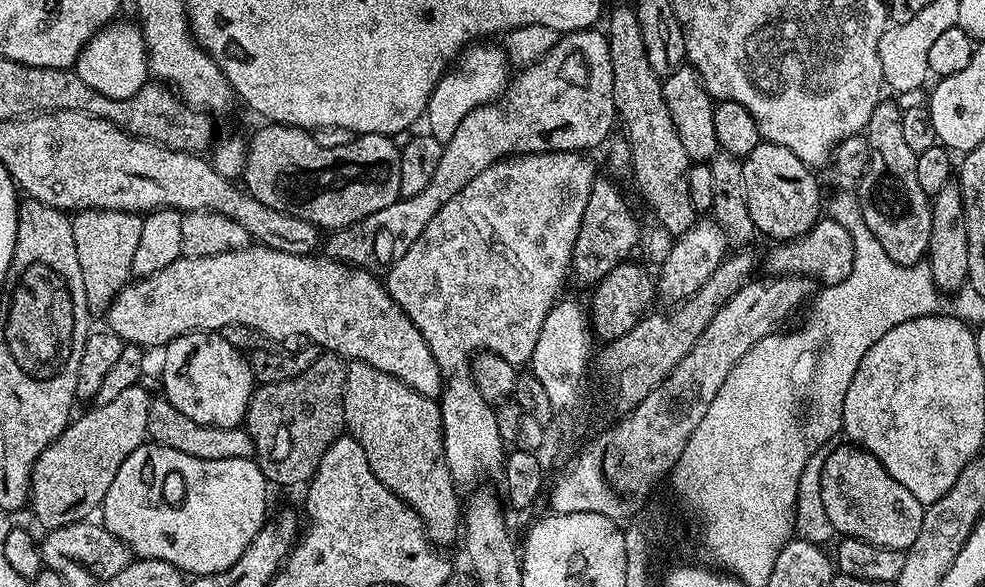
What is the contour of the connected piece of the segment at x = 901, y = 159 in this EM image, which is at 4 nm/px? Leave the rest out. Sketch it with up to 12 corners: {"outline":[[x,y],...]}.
{"outline":[[881,99],[869,153],[897,188],[855,189],[862,222],[899,264],[927,257],[932,202],[902,108]]}

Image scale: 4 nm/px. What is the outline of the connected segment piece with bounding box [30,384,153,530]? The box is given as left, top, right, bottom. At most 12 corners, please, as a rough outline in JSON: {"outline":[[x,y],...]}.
{"outline":[[135,384],[79,413],[32,468],[44,530],[89,519],[148,440]]}

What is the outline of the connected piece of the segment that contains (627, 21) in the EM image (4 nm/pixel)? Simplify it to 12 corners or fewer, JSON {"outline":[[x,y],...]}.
{"outline":[[631,3],[606,16],[630,172],[675,238],[698,219],[690,161]]}

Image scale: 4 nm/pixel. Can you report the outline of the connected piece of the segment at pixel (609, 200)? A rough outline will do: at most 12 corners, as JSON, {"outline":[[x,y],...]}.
{"outline":[[598,178],[574,242],[571,275],[595,286],[642,244],[640,220]]}

